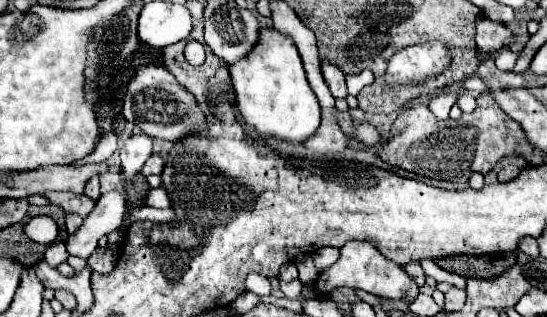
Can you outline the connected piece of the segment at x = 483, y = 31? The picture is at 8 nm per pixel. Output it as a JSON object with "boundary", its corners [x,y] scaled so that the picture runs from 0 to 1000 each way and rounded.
{"boundary":[[[883,57],[872,69],[872,158],[876,170],[909,170],[916,151],[927,151],[934,126],[934,95],[920,76]]]}

